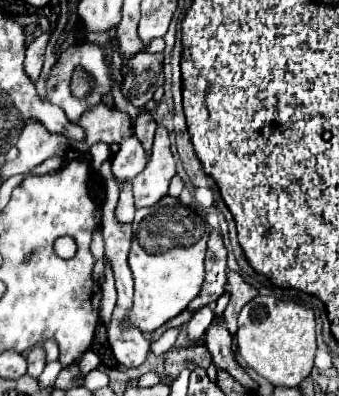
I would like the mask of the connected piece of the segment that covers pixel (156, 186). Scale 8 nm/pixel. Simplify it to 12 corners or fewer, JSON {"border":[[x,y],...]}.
{"border":[[157,127],[151,159],[133,179],[135,207],[167,195],[175,159],[165,127]]}

